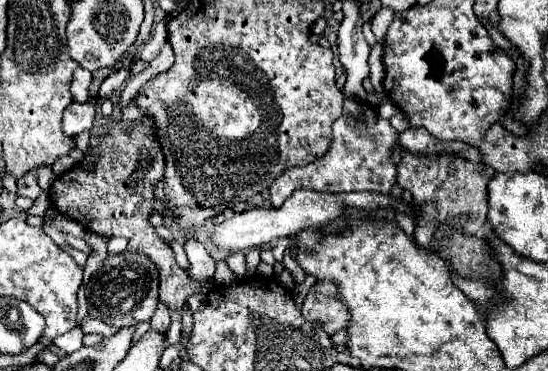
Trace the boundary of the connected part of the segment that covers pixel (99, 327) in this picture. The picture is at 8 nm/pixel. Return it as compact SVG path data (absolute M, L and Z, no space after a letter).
M89 315L83 320L81 329L84 334L96 333L103 337L110 337L117 332L117 329L110 327L101 321L97 321Z

